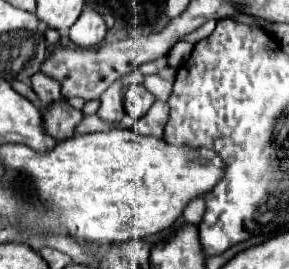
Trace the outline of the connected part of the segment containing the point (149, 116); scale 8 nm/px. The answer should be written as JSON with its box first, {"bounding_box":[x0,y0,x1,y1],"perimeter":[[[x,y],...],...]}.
{"bounding_box":[136,100,170,138],"perimeter":[[[156,100],[156,102],[152,104],[152,108],[146,112],[146,116],[142,116],[142,118],[136,122],[138,134],[162,138],[162,136],[164,136],[164,126],[166,126],[166,122],[168,122],[168,112],[170,112],[168,102]]]}

